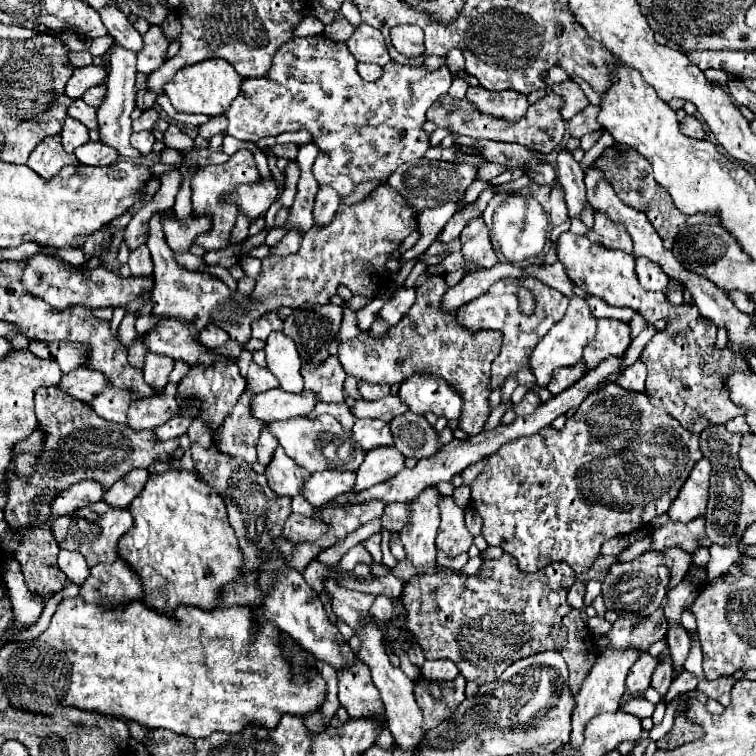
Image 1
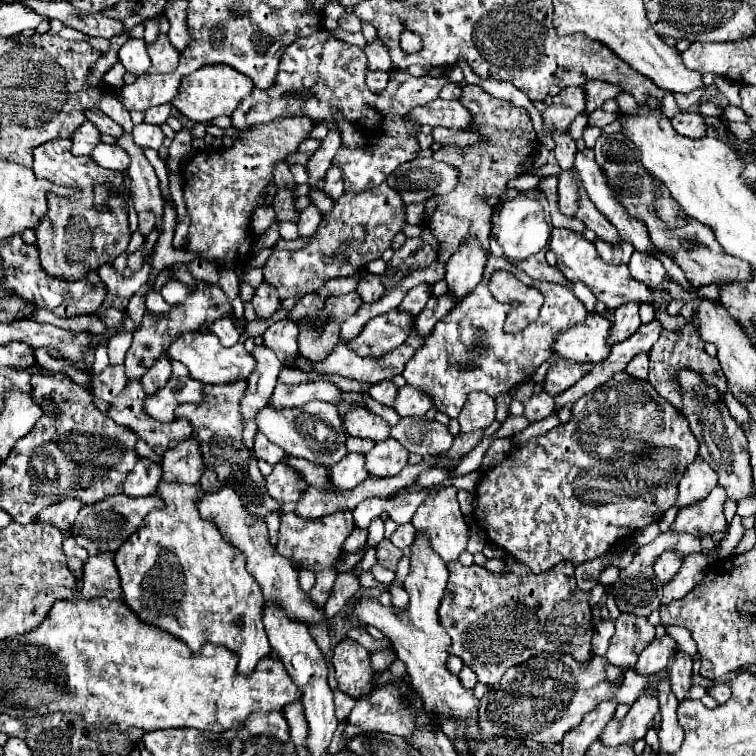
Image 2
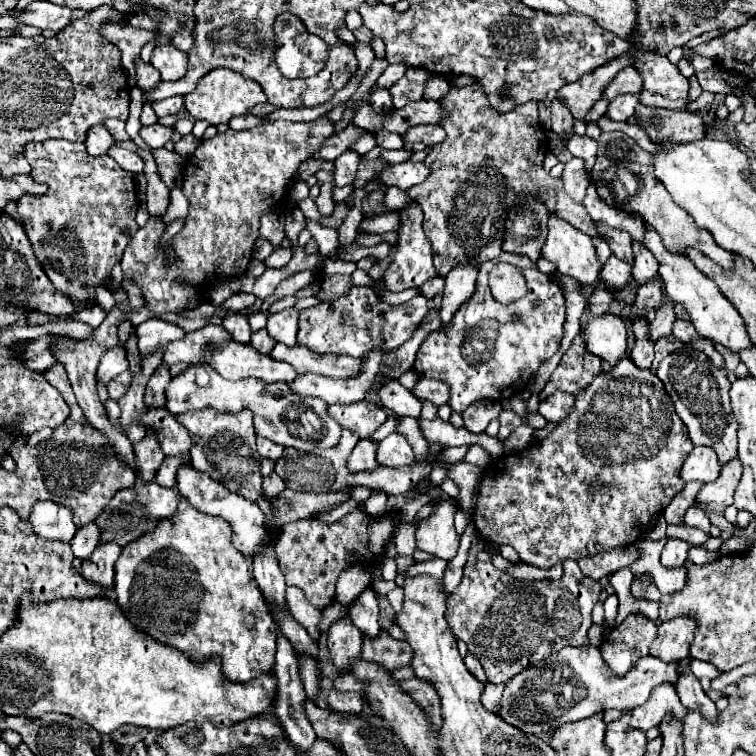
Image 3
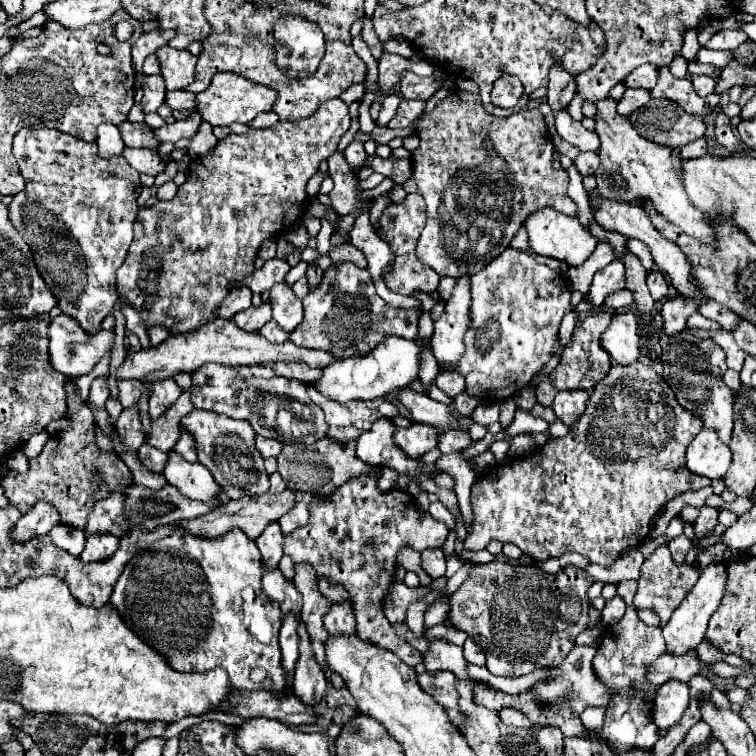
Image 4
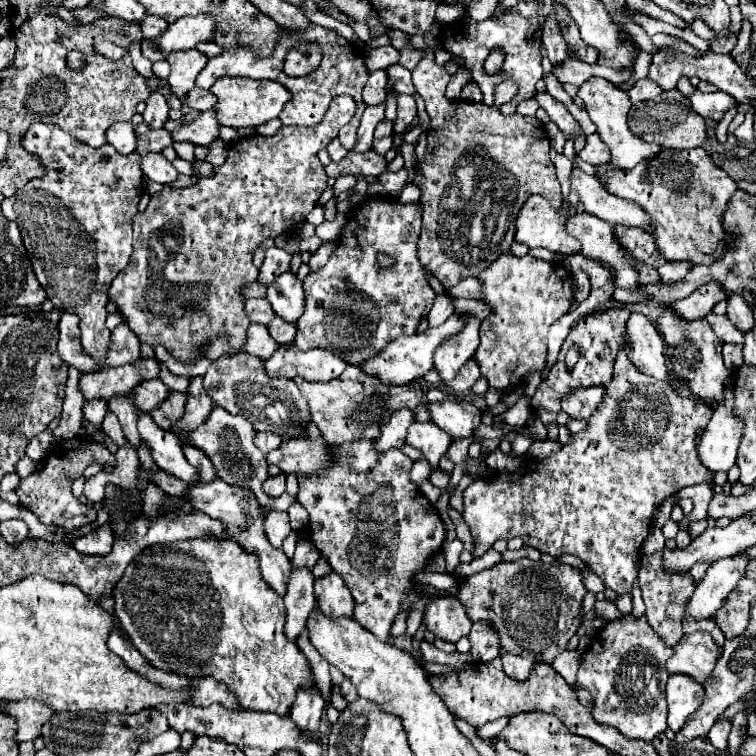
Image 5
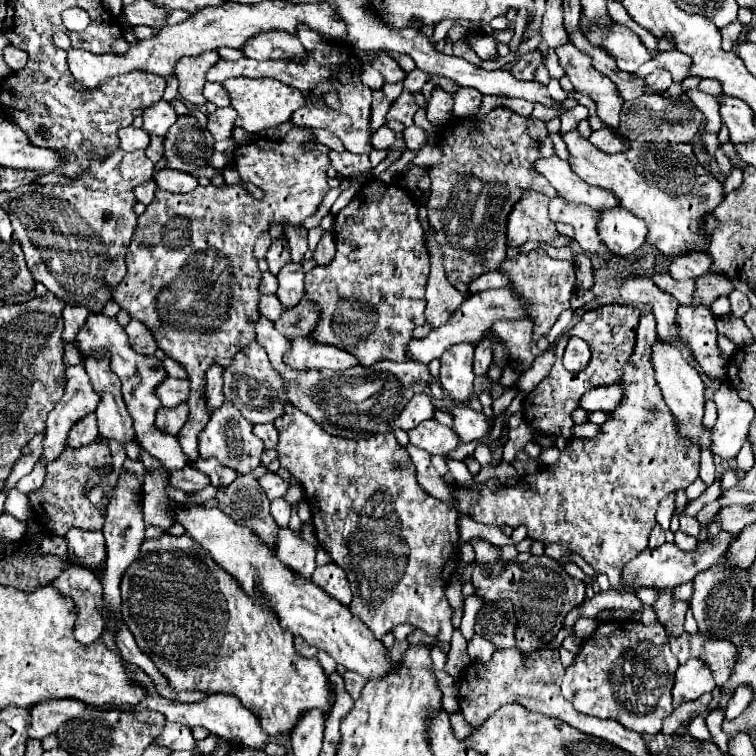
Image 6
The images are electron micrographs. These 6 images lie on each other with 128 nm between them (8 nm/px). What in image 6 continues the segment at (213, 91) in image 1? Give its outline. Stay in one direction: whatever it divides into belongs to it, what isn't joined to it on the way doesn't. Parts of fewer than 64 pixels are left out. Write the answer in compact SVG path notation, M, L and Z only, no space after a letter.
M228 78L222 82L222 86L228 90L230 106L238 112L236 126L248 130L248 132L260 132L266 128L276 128L290 120L292 112L304 106L304 96L300 90L292 86L284 86L278 80L272 78Z

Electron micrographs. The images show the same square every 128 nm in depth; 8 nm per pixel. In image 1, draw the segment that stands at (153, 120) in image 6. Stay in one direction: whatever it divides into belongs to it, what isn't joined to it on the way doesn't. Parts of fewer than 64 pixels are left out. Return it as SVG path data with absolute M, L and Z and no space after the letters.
M108 4L98 10L104 26L108 28L108 34L124 48L138 52L142 48L142 36L134 30L134 26L128 22L128 16L116 6Z

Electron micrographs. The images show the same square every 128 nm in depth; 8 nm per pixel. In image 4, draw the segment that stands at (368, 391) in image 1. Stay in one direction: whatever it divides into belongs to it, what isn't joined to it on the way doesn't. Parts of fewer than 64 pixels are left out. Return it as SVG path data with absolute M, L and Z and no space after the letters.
M404 388L398 392L396 400L410 412L412 422L422 422L422 424L432 424L432 426L448 426L452 420L452 414L446 404L440 404L432 400L426 394L418 394L410 388Z

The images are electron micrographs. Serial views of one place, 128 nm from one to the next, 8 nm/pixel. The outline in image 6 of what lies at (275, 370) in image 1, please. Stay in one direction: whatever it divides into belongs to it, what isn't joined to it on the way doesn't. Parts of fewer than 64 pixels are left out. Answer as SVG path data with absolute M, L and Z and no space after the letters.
M290 262L280 270L280 274L276 278L278 278L276 298L282 302L282 306L286 310L294 308L304 296L304 272L302 272L302 266Z

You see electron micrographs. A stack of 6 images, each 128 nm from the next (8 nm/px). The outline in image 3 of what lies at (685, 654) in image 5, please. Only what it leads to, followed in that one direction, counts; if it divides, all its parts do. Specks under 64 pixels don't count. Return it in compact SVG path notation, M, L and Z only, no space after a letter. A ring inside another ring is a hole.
M564 646L560 652L540 660L540 664L532 664L532 668L524 668L524 672L512 676L512 680L504 684L504 694L496 714L500 714L502 720L520 728L522 732L546 734L554 732L566 722L590 718L600 710L632 710L644 704L658 684L676 682L676 678L678 672L672 668L672 664L666 664L654 656L640 658L628 676L616 676L604 664L596 646ZM568 686L572 688L572 698L564 692ZM540 692L550 692L552 698L534 698L534 694Z

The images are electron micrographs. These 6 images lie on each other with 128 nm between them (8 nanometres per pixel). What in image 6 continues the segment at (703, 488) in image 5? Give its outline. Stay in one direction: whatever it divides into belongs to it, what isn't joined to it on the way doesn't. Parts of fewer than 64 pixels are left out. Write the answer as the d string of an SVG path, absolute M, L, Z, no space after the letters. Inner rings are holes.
M709 400L705 404L705 412L703 418L703 426L706 429L713 428L717 420L717 408L712 400ZM702 448L700 455L700 478L706 486L710 486L714 482L714 458L709 449ZM676 492L668 494L668 496L660 502L660 508L658 508L658 512L656 512L656 522L658 522L664 530L668 530L670 518L672 518L672 514L674 514L674 500L676 500Z

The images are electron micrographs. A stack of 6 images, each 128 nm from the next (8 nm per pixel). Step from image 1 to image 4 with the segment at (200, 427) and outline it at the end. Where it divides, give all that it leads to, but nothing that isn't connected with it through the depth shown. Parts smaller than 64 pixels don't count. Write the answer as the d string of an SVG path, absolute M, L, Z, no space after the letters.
M144 444L144 446L138 450L138 458L140 458L140 462L142 462L148 470L160 472L160 474L162 474L162 470L164 470L164 464L168 462L168 454L158 452L156 448L150 448L150 444Z

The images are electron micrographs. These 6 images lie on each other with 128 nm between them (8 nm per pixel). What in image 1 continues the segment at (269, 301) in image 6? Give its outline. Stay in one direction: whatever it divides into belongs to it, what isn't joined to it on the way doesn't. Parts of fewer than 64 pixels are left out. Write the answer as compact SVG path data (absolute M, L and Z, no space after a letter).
M208 324L208 328L200 330L200 342L206 348L218 348L228 342L228 334L222 328L218 328L216 324Z

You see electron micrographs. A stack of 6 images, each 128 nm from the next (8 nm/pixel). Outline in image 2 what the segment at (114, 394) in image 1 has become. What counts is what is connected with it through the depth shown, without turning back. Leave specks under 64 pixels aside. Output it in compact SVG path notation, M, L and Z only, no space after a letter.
M138 380L130 382L116 400L112 400L108 414L116 424L126 426L134 430L156 454L164 454L168 450L170 440L186 440L192 434L192 426L188 418L176 418L170 424L162 424L142 410L142 400L144 400L144 388Z

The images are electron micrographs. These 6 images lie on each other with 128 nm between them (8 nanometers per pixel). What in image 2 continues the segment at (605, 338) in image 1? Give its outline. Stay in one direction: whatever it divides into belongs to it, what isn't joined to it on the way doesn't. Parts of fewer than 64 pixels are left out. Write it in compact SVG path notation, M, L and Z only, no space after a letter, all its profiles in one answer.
M628 302L628 304L620 306L620 308L616 308L614 318L612 318L610 344L624 342L626 338L630 338L630 336L638 330L638 326L642 324L642 322L640 322L640 316L638 316L638 306L640 306L640 304Z

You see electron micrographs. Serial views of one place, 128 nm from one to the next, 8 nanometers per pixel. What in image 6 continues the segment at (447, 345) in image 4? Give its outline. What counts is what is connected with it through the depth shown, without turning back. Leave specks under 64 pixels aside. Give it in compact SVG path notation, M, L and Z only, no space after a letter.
M464 342L448 348L440 356L440 384L454 398L454 402L468 400L474 392L474 372L472 372L474 344Z

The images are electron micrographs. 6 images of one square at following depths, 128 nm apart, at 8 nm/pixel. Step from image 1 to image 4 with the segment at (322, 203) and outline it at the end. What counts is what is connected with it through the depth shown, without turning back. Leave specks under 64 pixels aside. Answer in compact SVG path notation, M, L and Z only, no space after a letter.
M352 142L346 150L344 150L344 158L348 160L350 172L356 176L358 170L362 168L364 160L366 160L366 152L364 152L364 144L362 142Z

